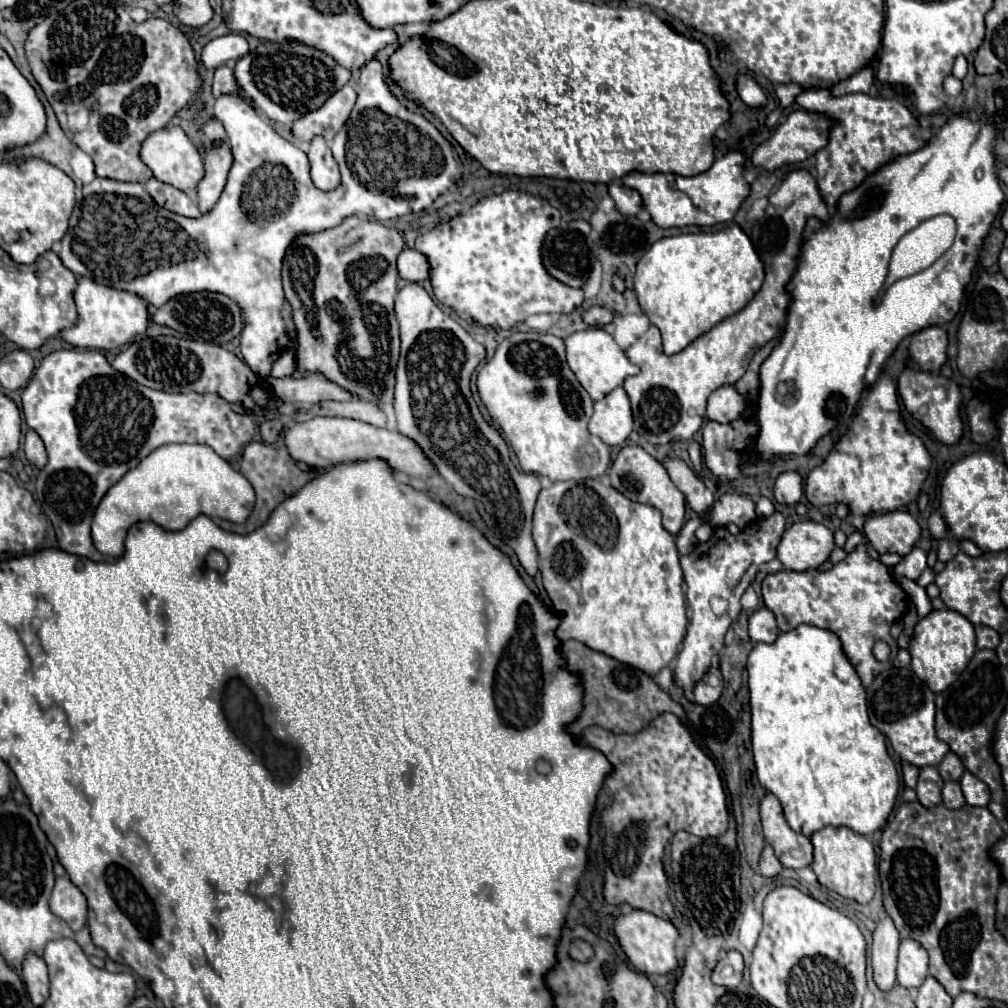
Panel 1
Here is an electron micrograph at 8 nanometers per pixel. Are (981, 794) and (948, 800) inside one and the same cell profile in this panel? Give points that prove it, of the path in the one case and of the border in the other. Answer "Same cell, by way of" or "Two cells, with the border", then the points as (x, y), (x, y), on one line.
Two cells, with the border (959, 781), (966, 803)

